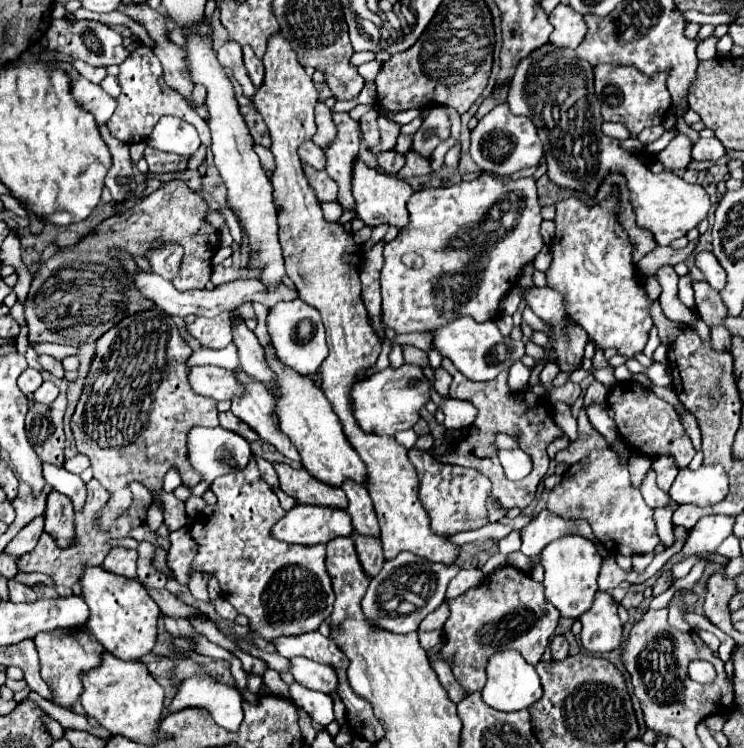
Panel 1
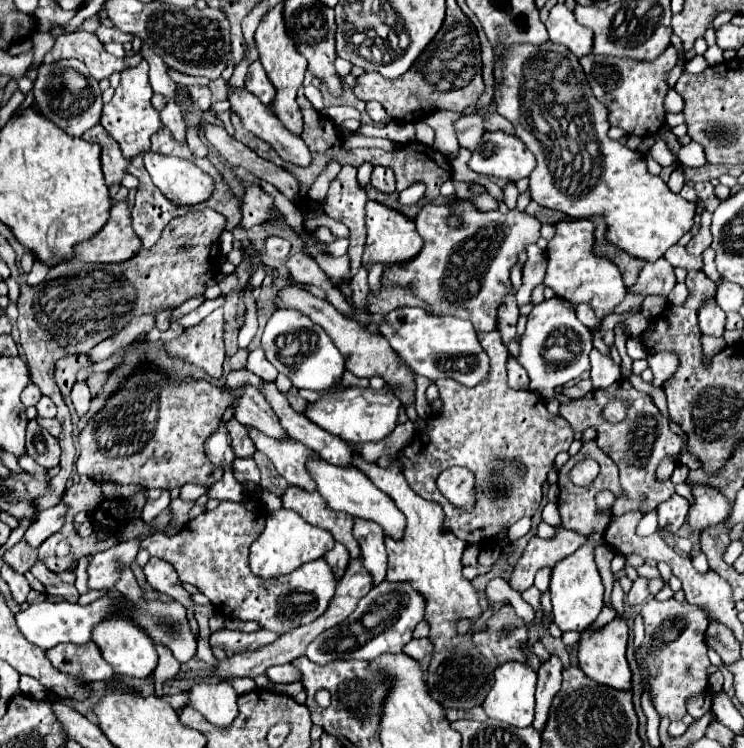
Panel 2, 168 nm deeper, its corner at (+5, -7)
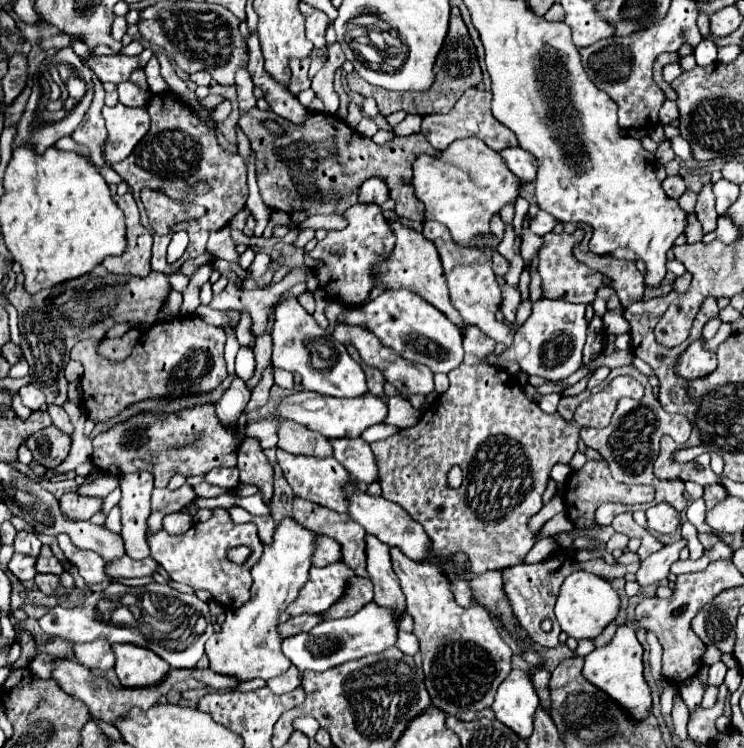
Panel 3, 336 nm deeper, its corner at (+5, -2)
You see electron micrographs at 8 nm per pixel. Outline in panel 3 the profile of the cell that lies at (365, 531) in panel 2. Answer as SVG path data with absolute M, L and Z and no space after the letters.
M373 535L365 537L367 543L367 573L375 585L375 601L385 607L395 607L399 613L405 613L405 595L397 585L397 577L391 569L389 547Z

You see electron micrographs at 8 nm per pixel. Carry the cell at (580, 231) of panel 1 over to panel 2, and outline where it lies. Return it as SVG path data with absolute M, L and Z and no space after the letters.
M567 220L567 222L559 222L555 228L557 228L555 238L549 242L545 250L547 256L545 286L549 286L555 292L555 296L561 296L563 300L569 300L573 304L587 302L589 306L593 306L599 318L605 318L627 294L627 288L623 286L621 280L621 272L617 270L617 266L613 266L613 262L593 256L591 252L593 222Z

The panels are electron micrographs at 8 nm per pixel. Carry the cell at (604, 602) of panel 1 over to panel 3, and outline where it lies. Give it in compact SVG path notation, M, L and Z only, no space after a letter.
M619 625L613 639L597 647L585 657L583 675L587 681L591 681L595 687L603 689L615 703L619 703L623 709L629 711L631 717L645 717L651 709L651 689L643 679L643 647L639 645L635 631L631 625Z

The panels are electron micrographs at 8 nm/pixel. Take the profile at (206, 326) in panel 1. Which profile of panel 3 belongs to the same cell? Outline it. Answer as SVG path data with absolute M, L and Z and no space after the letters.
M175 317L169 323L153 323L145 337L141 333L139 343L125 361L107 361L95 353L95 347L95 341L79 341L71 349L71 359L81 361L85 367L81 399L95 423L147 397L179 397L185 393L211 391L227 377L223 359L225 329L209 325L199 317Z

